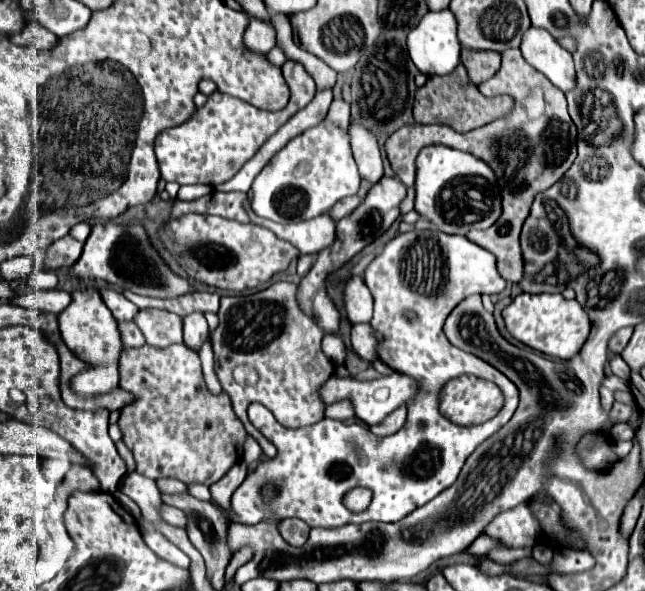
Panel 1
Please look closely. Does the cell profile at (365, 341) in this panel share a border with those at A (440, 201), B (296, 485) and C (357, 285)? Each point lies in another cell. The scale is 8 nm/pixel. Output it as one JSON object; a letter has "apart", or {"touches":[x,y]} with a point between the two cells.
{"A":"apart","B":{"touches":[375,339]},"C":{"touches":[360,322]}}

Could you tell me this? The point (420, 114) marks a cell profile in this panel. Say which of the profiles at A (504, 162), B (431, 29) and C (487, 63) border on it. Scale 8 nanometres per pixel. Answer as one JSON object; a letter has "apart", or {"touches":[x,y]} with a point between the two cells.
{"A":{"touches":[480,126]},"B":{"touches":[445,74]},"C":{"touches":[467,75]}}

